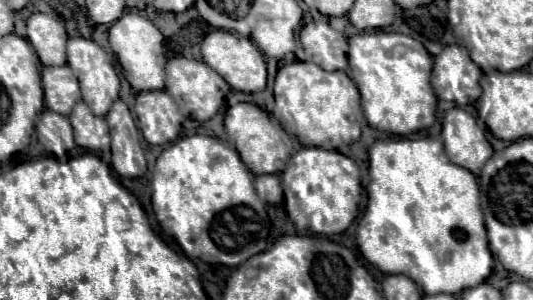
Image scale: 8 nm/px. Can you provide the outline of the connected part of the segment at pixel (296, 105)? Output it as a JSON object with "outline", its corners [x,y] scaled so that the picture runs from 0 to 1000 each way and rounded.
{"outline":[[[553,203],[520,237],[512,310],[518,333],[512,387],[538,443],[565,470],[565,483],[632,497],[644,477],[674,463],[674,403],[681,397],[674,303],[647,237],[614,243],[591,210]]]}

